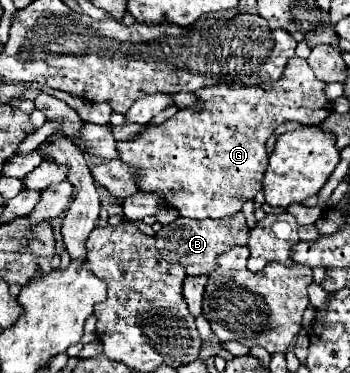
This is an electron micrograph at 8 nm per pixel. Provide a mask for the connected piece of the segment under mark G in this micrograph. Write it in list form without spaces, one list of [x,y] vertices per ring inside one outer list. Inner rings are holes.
[[[293,58],[285,66],[285,72],[279,80],[279,86],[261,88],[229,88],[229,86],[213,86],[205,90],[194,92],[199,96],[199,109],[183,108],[177,110],[175,116],[165,120],[159,126],[145,126],[145,130],[127,142],[117,142],[117,150],[121,152],[121,160],[135,170],[137,188],[143,192],[153,192],[161,196],[161,200],[175,208],[179,216],[187,218],[225,218],[233,216],[241,210],[247,200],[253,200],[255,194],[261,190],[263,174],[267,168],[267,138],[275,132],[275,128],[283,122],[295,120],[307,126],[321,124],[329,112],[331,102],[323,94],[325,82],[311,78],[313,70],[309,68],[307,60]]]

